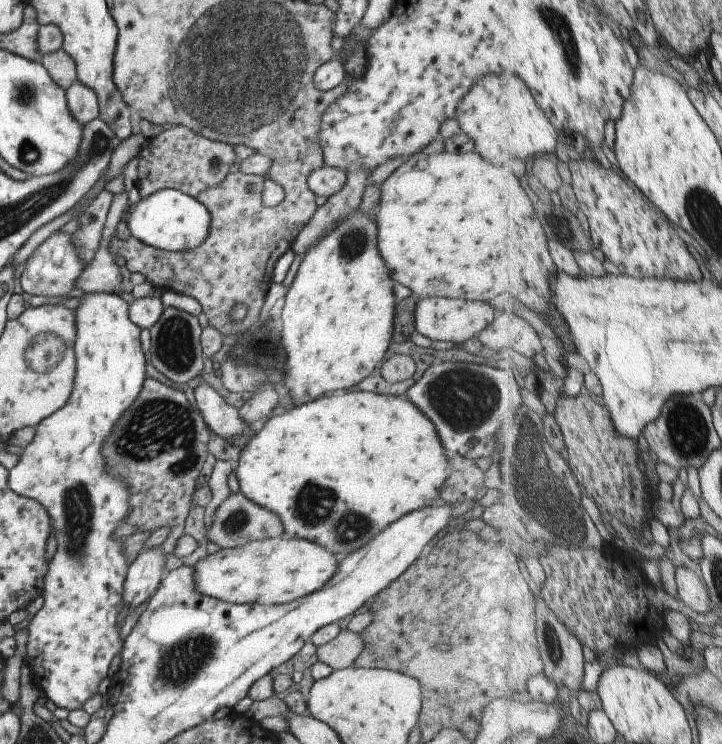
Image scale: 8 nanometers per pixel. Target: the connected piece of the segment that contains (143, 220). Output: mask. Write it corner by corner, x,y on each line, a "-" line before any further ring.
162,189
152,193
149,197
140,199
136,204
130,204
124,213
130,213
128,216
128,225
132,236
138,240
165,251
188,251
200,246
209,236
211,228
210,211
196,198
192,198
176,189

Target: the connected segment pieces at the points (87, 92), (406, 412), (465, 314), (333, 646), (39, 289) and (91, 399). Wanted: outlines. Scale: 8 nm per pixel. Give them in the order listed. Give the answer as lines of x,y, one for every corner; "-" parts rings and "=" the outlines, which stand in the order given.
74,81
66,90
67,104
72,116
85,125
99,116
99,102
96,93
80,81
=
343,391
328,393
315,401
292,407
286,414
270,417
265,425
259,425
257,433
239,454
238,469
235,471
239,480
239,490
254,504
271,510
279,516
283,524
284,537
306,539
325,549
329,549
335,560
342,562
350,553
368,544
377,534
380,534
389,524
400,517
428,507
439,498
439,492
444,481
449,480
451,468
447,462
445,448
441,443
436,427
430,419
406,396
381,395
369,391
=
426,297
418,300
415,309
415,330
420,334
427,336
430,340
445,340
453,342
457,347
470,340
472,336
479,335
484,328
494,320
494,310
492,306
478,302
464,302
464,300
442,298
442,297
=
348,630
340,631
326,644
316,647
318,661
333,669
343,669
352,666
362,652
364,643
360,635
=
54,233
28,257
24,271
20,274
20,280
25,292
45,296
62,296
75,288
74,281
84,268
86,268
85,263
75,251
75,241
71,238
71,234
=
107,292
86,293
81,297
78,307
73,311
76,327
76,338
73,346
75,354
75,377
70,398
68,398
67,403
64,404
62,408
59,408
54,414
51,414
36,426
34,439
26,449
22,450
18,464
8,471
7,476
7,488
20,496
27,496
40,502
47,510
51,518
51,524
56,528
58,548
50,561
49,569
44,579
42,594
44,597
44,604
32,617
27,626
27,655
28,658
32,660
34,674
36,674
36,678
38,678
38,682
40,682
38,685
39,689
41,689
43,694
56,706
67,708
69,711
75,708
82,708
86,700
93,694
98,693
98,685
100,681
104,680
107,676
112,658
114,658
116,654
121,653
121,648
123,647
123,641
118,638
118,631
120,628
116,628
116,618
118,618
118,613
123,608
123,584
129,565
122,555
122,542
124,541
124,537
114,540
114,538
112,538
112,532
118,525
125,522
127,512
131,511
131,493
124,482
118,482
118,480
114,480
116,477
108,476
108,474
104,472
104,466
106,466
106,464
104,464
104,460
102,460
102,456
100,456
100,446
103,446
104,439
111,433
114,423
119,421
123,412
127,411
127,408
137,399
140,389
143,387
144,379
147,378
145,372
147,354
143,353
140,344
140,332
142,329
130,320
129,306
120,295

